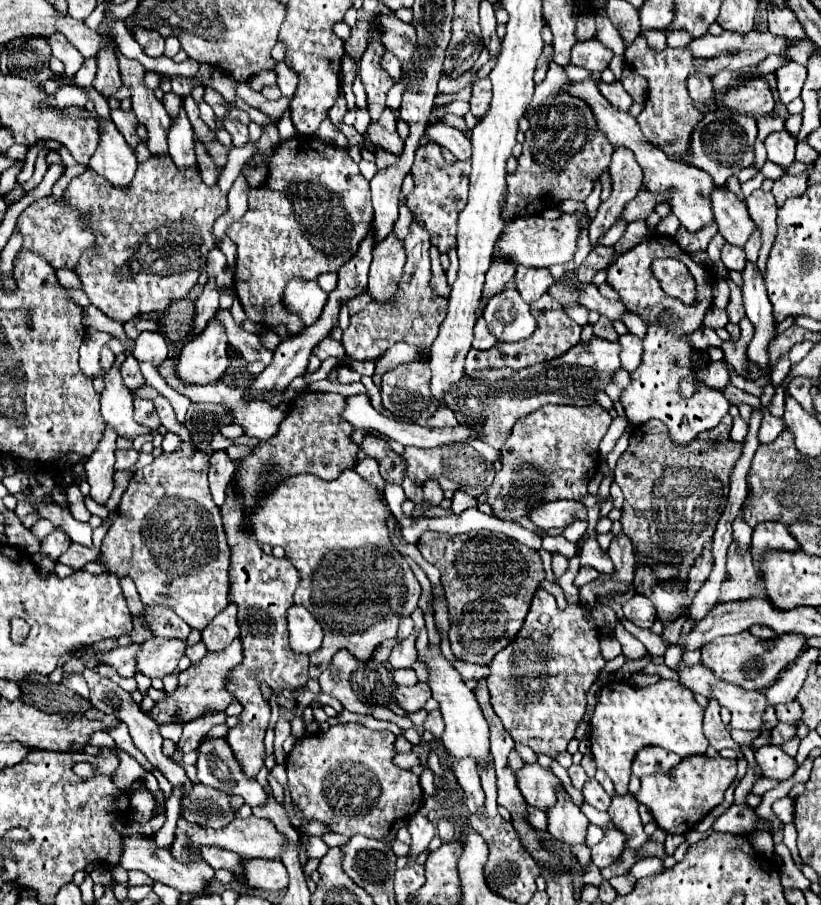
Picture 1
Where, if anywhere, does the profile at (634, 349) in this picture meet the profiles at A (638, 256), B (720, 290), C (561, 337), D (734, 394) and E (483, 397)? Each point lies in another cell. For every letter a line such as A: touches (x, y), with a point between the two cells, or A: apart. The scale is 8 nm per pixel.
A: touches (641, 356)
B: apart
C: apart
D: apart
E: touches (619, 353)

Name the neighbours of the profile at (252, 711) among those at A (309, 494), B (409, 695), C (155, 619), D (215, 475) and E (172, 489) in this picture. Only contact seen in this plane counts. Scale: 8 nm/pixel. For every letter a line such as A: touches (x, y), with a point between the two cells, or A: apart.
A: touches (298, 577)
B: apart
C: apart
D: touches (225, 492)
E: touches (230, 553)

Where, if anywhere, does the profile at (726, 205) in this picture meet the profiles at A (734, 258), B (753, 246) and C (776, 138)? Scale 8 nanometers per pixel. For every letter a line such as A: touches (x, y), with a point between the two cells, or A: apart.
A: touches (733, 244)
B: touches (749, 238)
C: apart

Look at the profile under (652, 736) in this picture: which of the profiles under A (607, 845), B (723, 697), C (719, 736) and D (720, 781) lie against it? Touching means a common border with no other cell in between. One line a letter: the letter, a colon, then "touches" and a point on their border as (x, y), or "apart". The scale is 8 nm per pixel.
A: apart
B: touches (684, 687)
C: touches (702, 728)
D: touches (693, 754)

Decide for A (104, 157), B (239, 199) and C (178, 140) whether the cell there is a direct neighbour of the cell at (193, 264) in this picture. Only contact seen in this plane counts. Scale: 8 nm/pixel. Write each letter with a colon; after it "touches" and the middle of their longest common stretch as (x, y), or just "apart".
A: touches (110, 181)
B: touches (220, 217)
C: touches (176, 165)

